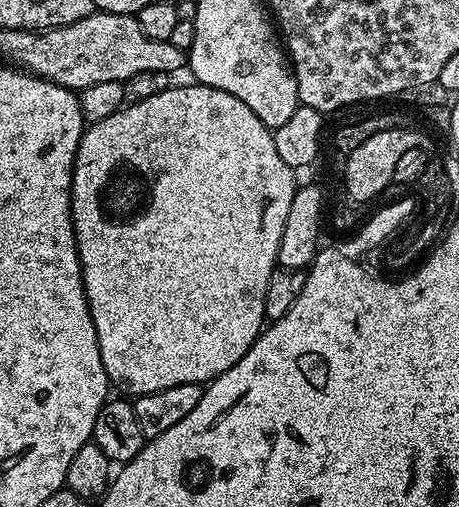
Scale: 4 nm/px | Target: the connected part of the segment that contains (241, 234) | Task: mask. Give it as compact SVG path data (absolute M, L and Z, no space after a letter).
M172 85L172 86L171 86L171 87L169 87L169 88L167 88L167 90L166 90L166 91L163 91L163 92L161 92L161 93L157 93L157 94L155 94L155 96L153 96L153 97L147 97L147 98L146 98L146 99L145 99L145 100L139 100L139 101L137 101L137 102L130 102L130 103L129 103L129 104L128 104L128 105L123 105L123 106L122 106L122 107L121 107L121 108L119 108L119 109L118 109L118 110L117 110L117 111L116 111L116 112L115 112L115 113L111 113L111 117L103 117L103 121L99 121L99 122L98 122L98 123L89 123L89 124L88 124L88 126L86 126L86 128L85 128L85 132L84 132L84 133L83 133L83 134L81 134L81 140L80 140L80 141L79 141L79 149L78 149L78 150L77 150L77 156L76 156L76 157L75 157L75 161L74 161L74 162L73 162L73 180L72 180L72 181L71 181L71 209L72 209L72 210L73 210L73 228L74 228L74 229L75 229L75 237L76 237L76 238L77 238L77 252L78 252L78 253L79 253L79 257L80 257L80 258L81 258L81 272L82 272L82 273L83 273L83 285L84 285L84 286L85 286L85 292L86 292L86 293L87 293L87 305L88 305L88 306L89 306L89 308L90 308L90 309L91 309L91 321L95 321L95 333L96 333L96 334L97 334L97 336L98 336L98 337L99 337L99 353L100 353L100 354L101 354L101 356L102 356L102 357L103 357L103 369L104 369L104 370L105 370L105 372L106 372L106 373L107 373L107 377L108 377L108 378L109 378L109 382L110 382L110 384L113 384L113 385L116 385L116 386L117 386L117 383L118 383L118 385L119 385L119 386L121 386L121 387L126 387L126 389L127 389L127 390L129 390L129 391L130 391L130 393L129 393L129 392L128 392L128 394L129 394L129 395L130 395L130 396L133 396L133 397L136 397L136 396L139 396L139 395L146 395L146 394L147 394L147 393L155 393L155 392L156 392L156 391L162 391L162 390L163 390L163 389L171 389L171 385L187 385L187 384L188 384L188 383L200 383L200 384L202 384L202 385L205 385L205 384L208 384L208 383L209 383L209 382L210 382L210 381L212 381L212 380L215 380L215 379L217 379L217 378L219 378L219 377L220 377L220 375L222 375L222 374L223 374L223 373L224 373L224 372L225 372L225 371L226 371L226 370L227 370L227 369L231 369L231 365L235 365L235 364L236 364L236 363L238 363L238 362L239 362L239 361L240 361L240 359L241 359L241 358L243 358L243 356L245 356L245 354L246 354L246 353L247 353L247 349L251 349L251 345L252 345L252 344L253 344L253 343L254 343L254 342L255 342L255 341L256 341L256 340L257 340L257 338L258 338L258 337L259 337L259 336L261 336L261 333L262 333L262 330L263 330L263 328L264 328L264 327L265 327L265 326L266 326L266 323L267 323L267 320L266 320L266 317L265 317L265 298L266 298L266 297L267 297L267 281L271 281L271 273L272 273L272 272L273 272L273 269L274 269L274 267L276 267L276 266L278 266L278 261L277 261L277 254L278 254L278 253L279 253L279 241L283 241L283 225L287 225L287 212L288 212L288 211L289 211L289 210L290 210L290 209L291 209L291 197L295 197L295 193L296 193L296 192L297 192L297 188L298 188L298 186L299 186L299 183L298 183L298 180L297 180L297 181L295 181L295 180L293 180L293 175L295 175L295 171L294 171L294 168L291 168L291 167L289 167L289 166L288 166L288 165L287 165L287 161L282 161L282 159L280 159L280 158L279 158L279 153L278 153L278 152L277 152L277 150L275 150L275 141L274 141L274 140L273 140L273 131L272 131L272 130L270 130L270 128L268 128L268 127L265 127L265 126L264 126L264 125L263 125L263 121L259 121L259 117L255 117L255 113L251 113L251 109L247 109L247 105L243 105L243 101L239 101L239 97L231 97L231 93L223 93L223 92L222 92L222 91L220 91L220 90L219 90L219 89L215 89L215 88L214 88L214 87L203 87L203 86L200 86L200 85L192 85L192 86L193 86L193 87L178 87L178 85Z

